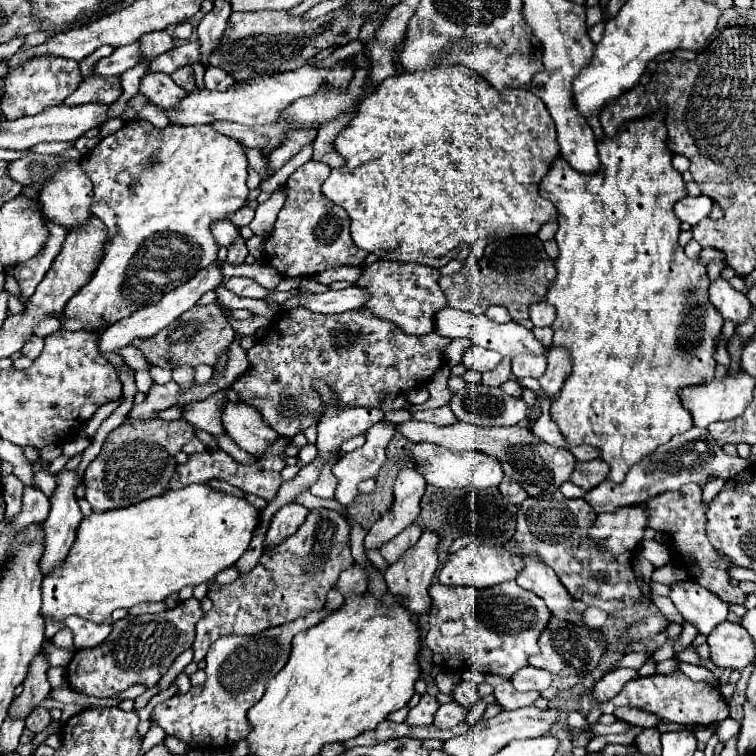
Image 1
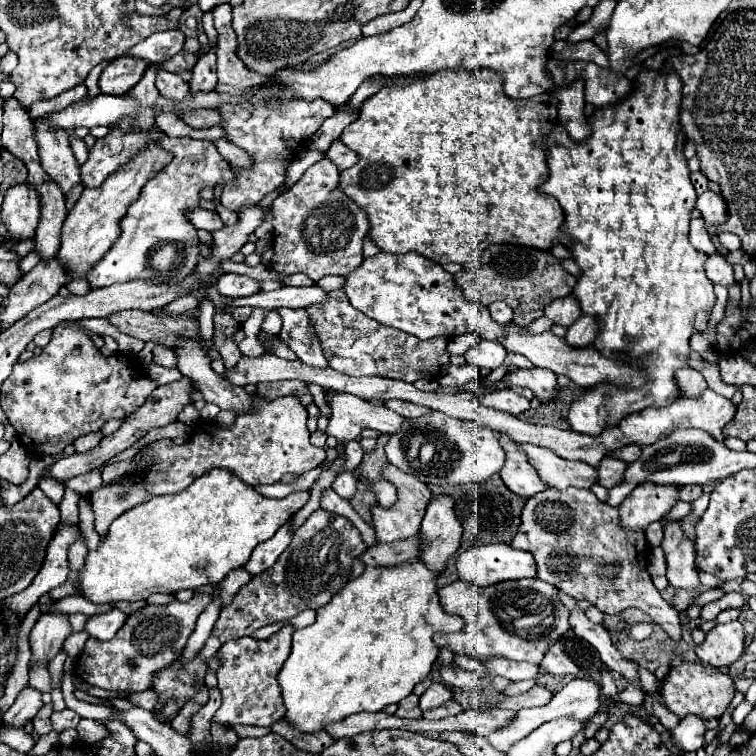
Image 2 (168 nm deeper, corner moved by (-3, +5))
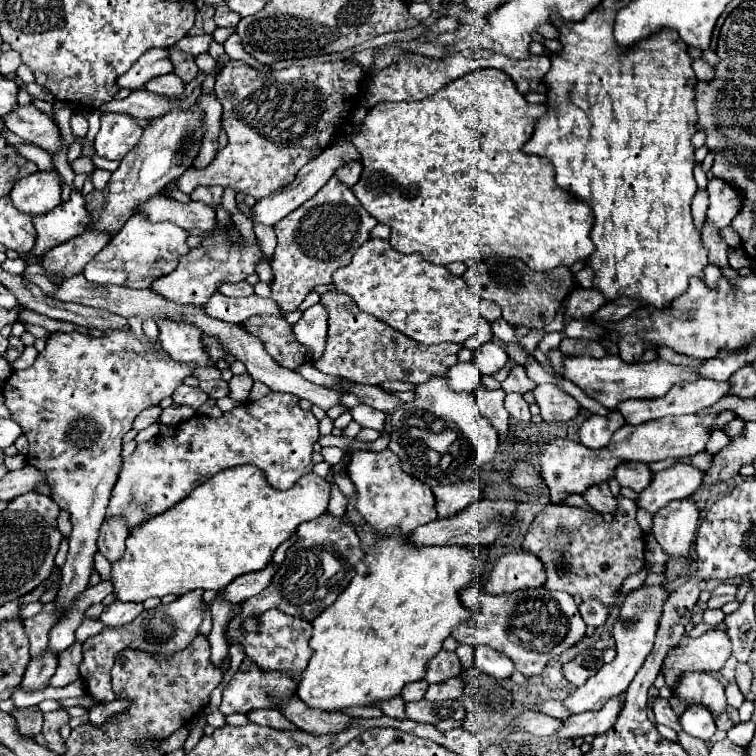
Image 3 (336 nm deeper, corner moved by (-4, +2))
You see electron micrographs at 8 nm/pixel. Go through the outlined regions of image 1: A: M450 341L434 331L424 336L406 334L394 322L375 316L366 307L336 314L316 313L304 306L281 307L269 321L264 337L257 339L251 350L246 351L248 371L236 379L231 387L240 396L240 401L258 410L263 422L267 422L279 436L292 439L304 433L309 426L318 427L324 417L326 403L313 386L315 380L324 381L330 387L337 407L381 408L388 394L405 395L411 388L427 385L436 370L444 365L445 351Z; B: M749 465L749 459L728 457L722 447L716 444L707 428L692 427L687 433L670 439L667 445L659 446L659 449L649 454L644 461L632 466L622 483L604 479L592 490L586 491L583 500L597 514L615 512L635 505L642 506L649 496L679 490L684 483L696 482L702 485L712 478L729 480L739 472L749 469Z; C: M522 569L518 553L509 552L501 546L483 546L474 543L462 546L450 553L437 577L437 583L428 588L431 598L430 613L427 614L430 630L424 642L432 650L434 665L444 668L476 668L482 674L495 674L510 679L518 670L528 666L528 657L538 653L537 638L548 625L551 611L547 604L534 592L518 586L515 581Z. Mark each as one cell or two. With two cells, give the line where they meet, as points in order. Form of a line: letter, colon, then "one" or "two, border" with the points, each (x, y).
A: one
B: one
C: two, border (514, 580), (510, 579), (481, 588), (470, 585), (437, 583)

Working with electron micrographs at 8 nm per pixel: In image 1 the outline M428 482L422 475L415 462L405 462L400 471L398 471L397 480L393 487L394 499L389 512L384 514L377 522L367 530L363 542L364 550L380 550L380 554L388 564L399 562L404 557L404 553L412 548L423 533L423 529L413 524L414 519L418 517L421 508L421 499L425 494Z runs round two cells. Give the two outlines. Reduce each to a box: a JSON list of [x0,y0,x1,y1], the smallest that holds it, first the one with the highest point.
[[363,461,427,551],[379,523,423,564]]

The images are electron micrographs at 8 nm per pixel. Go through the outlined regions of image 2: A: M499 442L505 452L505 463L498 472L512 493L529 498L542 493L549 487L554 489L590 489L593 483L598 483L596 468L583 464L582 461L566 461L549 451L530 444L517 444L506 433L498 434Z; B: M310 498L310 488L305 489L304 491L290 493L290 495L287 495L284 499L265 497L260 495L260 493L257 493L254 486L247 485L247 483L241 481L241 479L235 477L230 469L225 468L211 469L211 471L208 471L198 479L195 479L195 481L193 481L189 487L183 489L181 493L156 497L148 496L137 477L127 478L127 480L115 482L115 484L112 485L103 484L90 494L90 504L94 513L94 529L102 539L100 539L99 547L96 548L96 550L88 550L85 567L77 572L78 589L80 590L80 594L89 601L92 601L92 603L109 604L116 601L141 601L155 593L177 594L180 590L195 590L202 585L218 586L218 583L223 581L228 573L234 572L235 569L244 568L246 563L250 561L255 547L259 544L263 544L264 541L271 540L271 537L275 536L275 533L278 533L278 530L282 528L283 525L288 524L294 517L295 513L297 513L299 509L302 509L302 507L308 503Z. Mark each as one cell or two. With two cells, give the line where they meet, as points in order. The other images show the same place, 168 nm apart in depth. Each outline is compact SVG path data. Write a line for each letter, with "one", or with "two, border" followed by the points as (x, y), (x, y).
A: two, border (519, 444), (518, 447), (538, 472), (538, 476), (549, 486)
B: two, border (149, 497), (123, 512), (108, 527), (106, 536), (102, 538)

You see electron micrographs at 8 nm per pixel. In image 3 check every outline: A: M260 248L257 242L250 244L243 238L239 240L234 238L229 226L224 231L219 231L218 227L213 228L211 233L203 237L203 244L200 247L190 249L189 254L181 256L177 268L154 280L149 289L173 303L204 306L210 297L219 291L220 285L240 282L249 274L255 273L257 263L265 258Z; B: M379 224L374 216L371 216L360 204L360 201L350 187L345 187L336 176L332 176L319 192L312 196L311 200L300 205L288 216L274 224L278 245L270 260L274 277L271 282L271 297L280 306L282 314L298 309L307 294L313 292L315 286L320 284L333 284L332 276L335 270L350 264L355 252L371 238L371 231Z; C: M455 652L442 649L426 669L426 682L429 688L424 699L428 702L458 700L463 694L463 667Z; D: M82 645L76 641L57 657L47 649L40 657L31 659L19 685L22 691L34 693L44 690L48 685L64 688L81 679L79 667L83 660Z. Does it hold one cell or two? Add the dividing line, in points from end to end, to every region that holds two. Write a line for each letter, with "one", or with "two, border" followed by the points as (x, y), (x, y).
A: one
B: one
C: two, border (461, 675), (444, 680), (428, 684)
D: two, border (57, 656), (57, 665), (55, 672), (49, 678), (49, 684)

